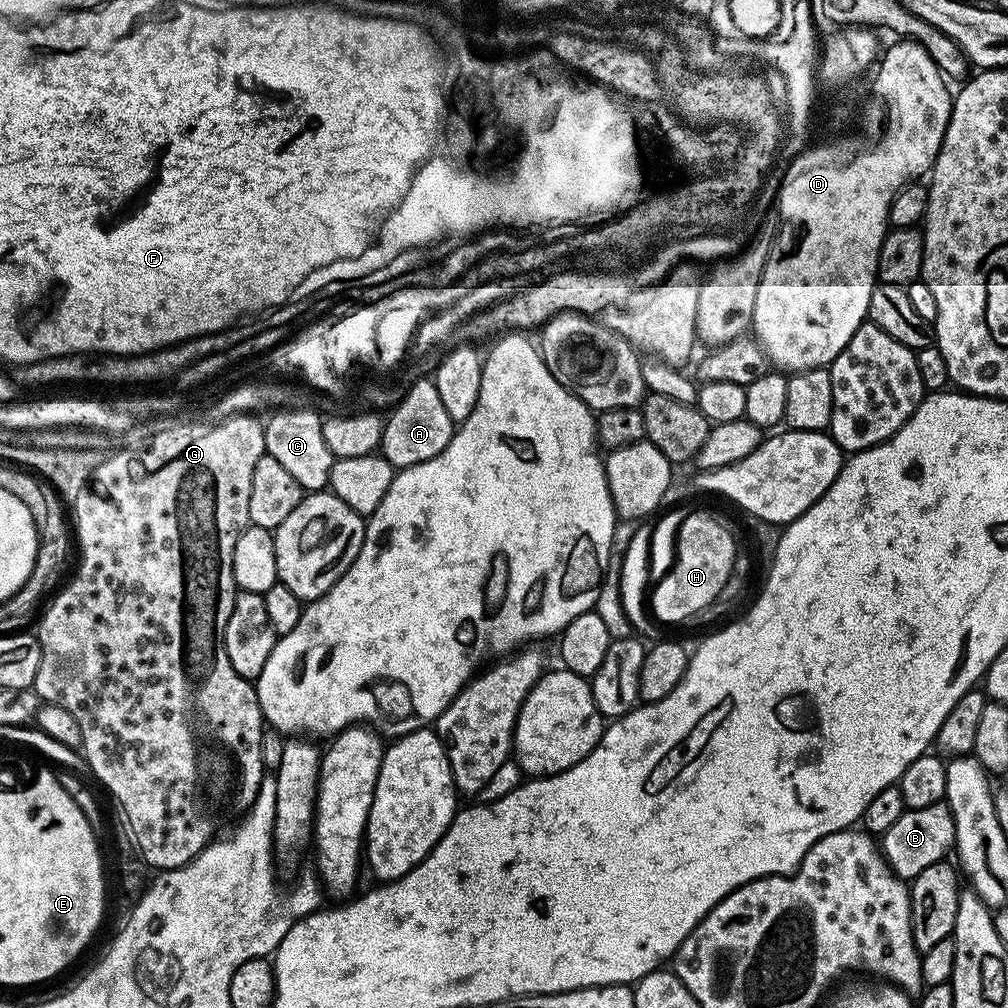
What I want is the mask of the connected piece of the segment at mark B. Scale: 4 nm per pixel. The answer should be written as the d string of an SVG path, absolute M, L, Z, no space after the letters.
M947 803L934 806L922 806L905 810L902 818L882 834L884 860L895 876L905 882L911 882L926 866L934 866L945 859L947 852L953 851L956 842L956 827L952 811Z

